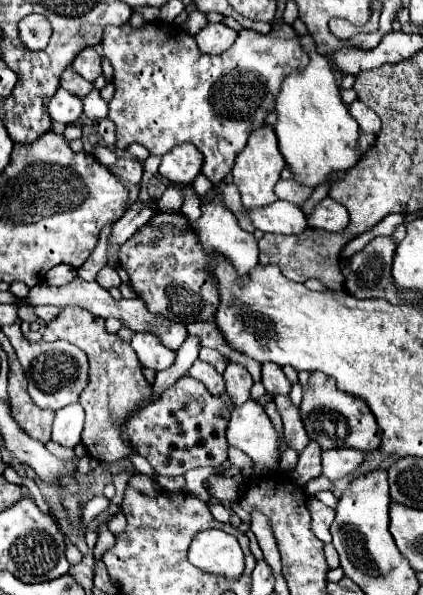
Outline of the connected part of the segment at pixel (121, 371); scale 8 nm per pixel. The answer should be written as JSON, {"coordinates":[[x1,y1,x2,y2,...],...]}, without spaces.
{"coordinates":[[64,307,62,313,46,325,42,339,44,341,58,341,58,339,70,341,88,355,90,385,82,391,82,397,80,397,80,405,86,411,82,441,86,449,90,451,88,455,106,463,128,457,130,447,124,445,124,441,120,439,120,431,114,427,112,417,116,415,122,421,126,421,126,415,134,409,134,405,150,399,150,393,152,393,152,387,146,383,142,375,142,365,136,359,134,349,128,343,122,343,118,335,106,333,104,319,98,319,90,311,78,309,78,307]]}

